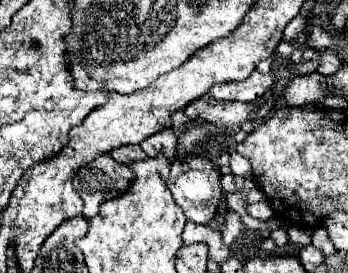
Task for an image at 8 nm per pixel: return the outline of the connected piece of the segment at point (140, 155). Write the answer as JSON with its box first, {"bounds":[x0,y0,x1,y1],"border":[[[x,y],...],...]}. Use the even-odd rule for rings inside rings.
{"bounds":[109,147,147,163],"border":[[[119,147],[119,149],[111,151],[109,155],[111,155],[115,161],[119,161],[119,163],[127,163],[127,161],[143,161],[143,159],[147,159],[147,155],[143,153],[141,147]]]}

